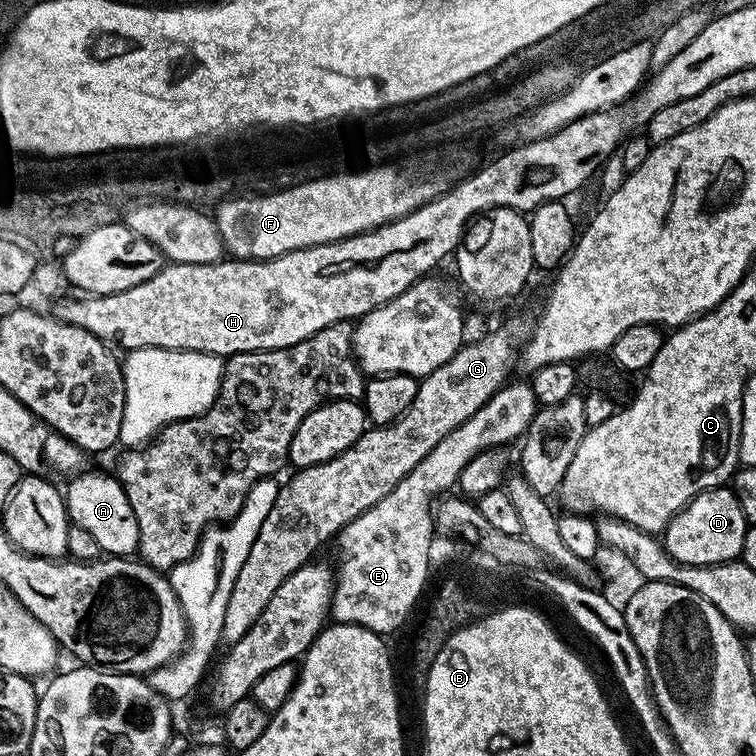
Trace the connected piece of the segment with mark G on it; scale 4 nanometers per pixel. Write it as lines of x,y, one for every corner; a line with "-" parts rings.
520,312
517,316
508,316
493,332
488,332
485,336
480,336
477,340
469,339
464,342
459,350
438,370
434,370
428,376
420,380
418,394
414,394
414,402
403,412
392,424
383,426
372,426
365,430
342,454
330,458
330,462
315,464
309,468
302,468
293,471
292,477
280,489
278,498
274,498
274,506
270,506
270,514
266,514
266,522
262,522
262,530
258,530
258,538
254,538
254,546
250,546
250,554
246,554
246,562
242,562
242,570
238,570
238,578
234,578
234,590
230,590
230,602
226,602
226,614
222,618
221,641
230,646
258,622
262,610
270,606
270,598
278,591
278,586
286,582
288,576
292,576
302,567
309,563
312,556
324,543
331,541
337,532
340,532
358,514
370,510
370,506
377,504
450,430
462,426
470,414
482,410
486,402
498,389
509,383
512,367
518,364
518,357
521,355
524,343
532,334
532,327
536,324
536,316
533,313

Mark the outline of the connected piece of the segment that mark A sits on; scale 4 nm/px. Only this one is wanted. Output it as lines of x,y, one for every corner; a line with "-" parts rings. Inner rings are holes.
85,470
67,481
66,507
69,521
75,527
87,530
98,542
101,553
109,557
131,557
139,549
138,518
130,510
130,502
115,475

